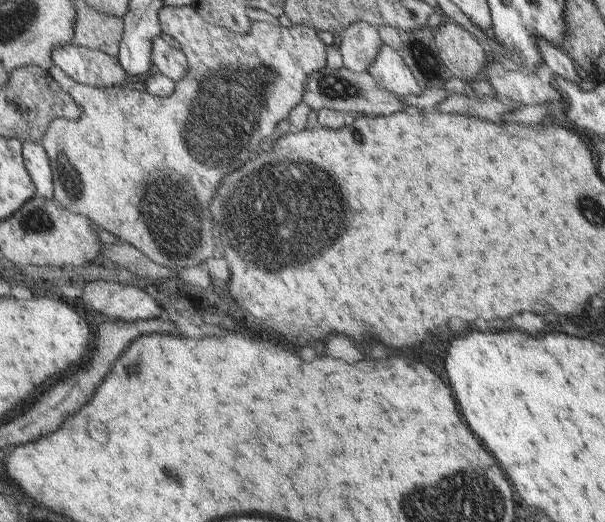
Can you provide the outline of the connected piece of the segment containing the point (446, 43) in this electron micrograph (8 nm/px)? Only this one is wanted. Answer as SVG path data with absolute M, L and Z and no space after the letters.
M443 19L433 29L437 56L444 67L460 81L470 81L478 75L486 61L482 47L456 22Z

